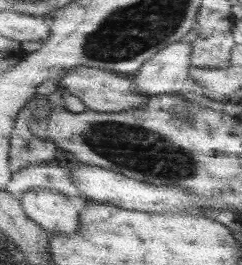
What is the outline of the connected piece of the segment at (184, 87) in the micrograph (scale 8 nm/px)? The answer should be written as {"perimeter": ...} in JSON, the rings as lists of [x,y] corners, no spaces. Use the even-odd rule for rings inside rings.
{"perimeter":[[[174,42],[172,46],[166,46],[134,76],[136,88],[142,94],[152,96],[168,96],[174,92],[196,92],[204,96],[200,84],[188,84],[192,70],[192,52],[194,42]]]}

